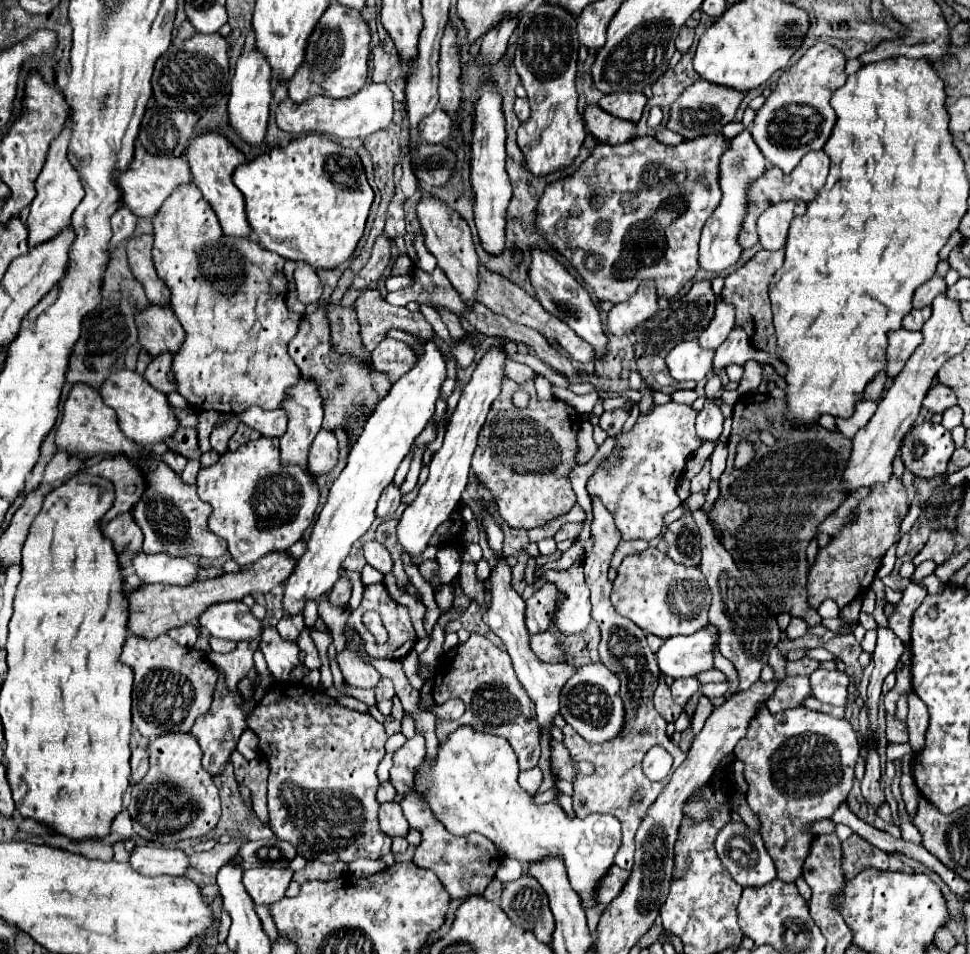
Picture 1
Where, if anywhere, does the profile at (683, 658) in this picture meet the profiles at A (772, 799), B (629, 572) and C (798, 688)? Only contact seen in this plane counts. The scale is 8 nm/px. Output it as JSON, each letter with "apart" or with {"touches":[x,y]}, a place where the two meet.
{"A":"apart","B":{"touches":[686,634]},"C":"apart"}

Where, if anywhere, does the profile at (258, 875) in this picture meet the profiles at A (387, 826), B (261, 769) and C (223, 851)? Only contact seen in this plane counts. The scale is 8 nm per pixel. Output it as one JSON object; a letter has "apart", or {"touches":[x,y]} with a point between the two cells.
{"A":"apart","B":"apart","C":"apart"}

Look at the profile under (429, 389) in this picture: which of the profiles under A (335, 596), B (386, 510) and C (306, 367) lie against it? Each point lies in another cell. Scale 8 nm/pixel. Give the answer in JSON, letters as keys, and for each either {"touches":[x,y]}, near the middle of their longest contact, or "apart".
{"A":{"touches":[334,584]},"B":{"touches":[378,500]},"C":{"touches":[377,404]}}

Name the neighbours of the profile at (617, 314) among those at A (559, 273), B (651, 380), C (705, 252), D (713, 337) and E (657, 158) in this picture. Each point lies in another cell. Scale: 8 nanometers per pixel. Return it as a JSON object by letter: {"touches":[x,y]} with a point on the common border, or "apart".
{"A":{"touches":[604,327]},"B":{"touches":[644,321]},"C":"apart","D":"apart","E":{"touches":[636,291]}}

